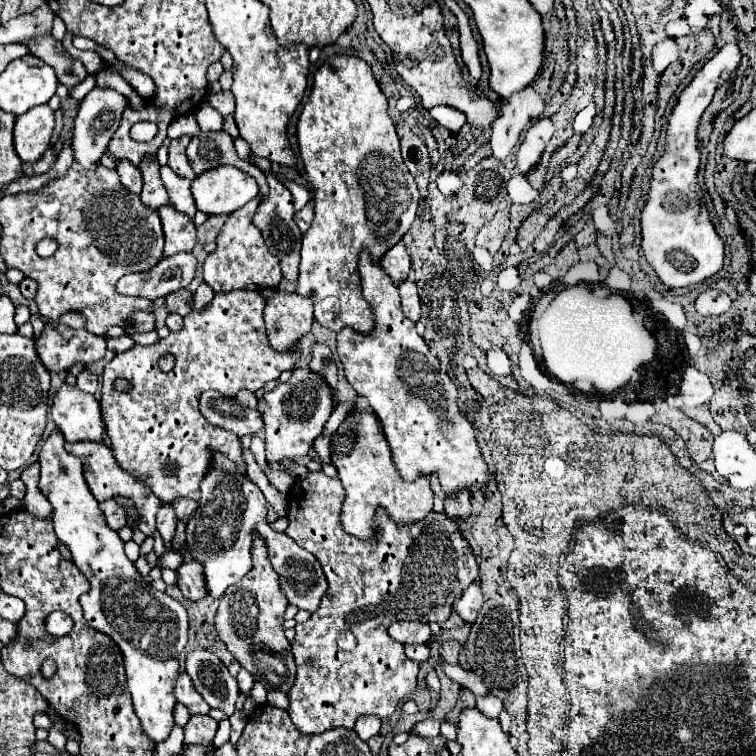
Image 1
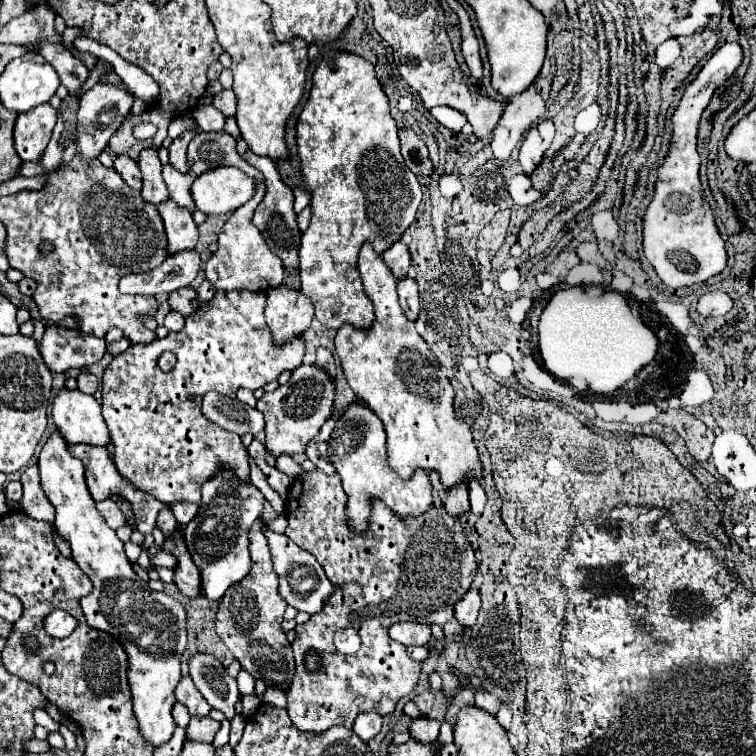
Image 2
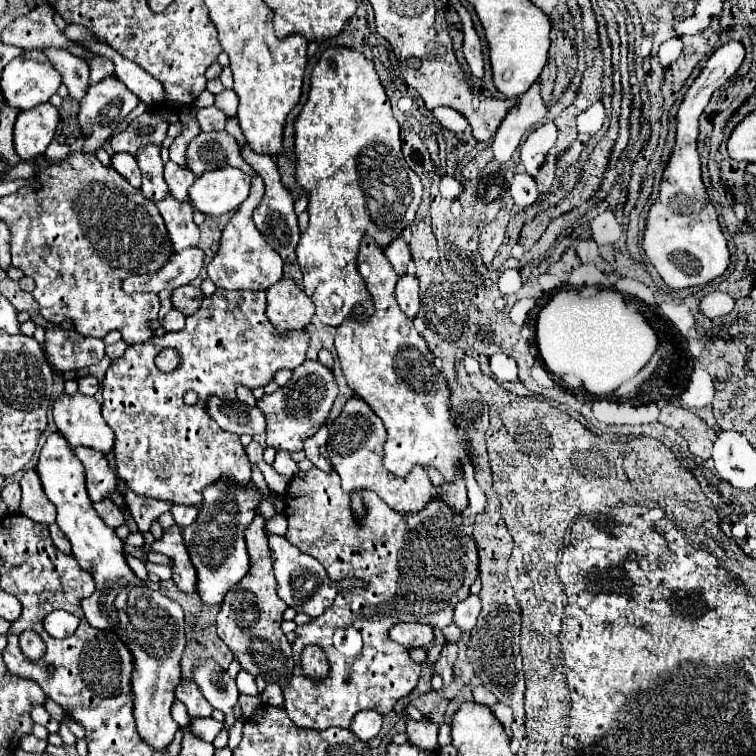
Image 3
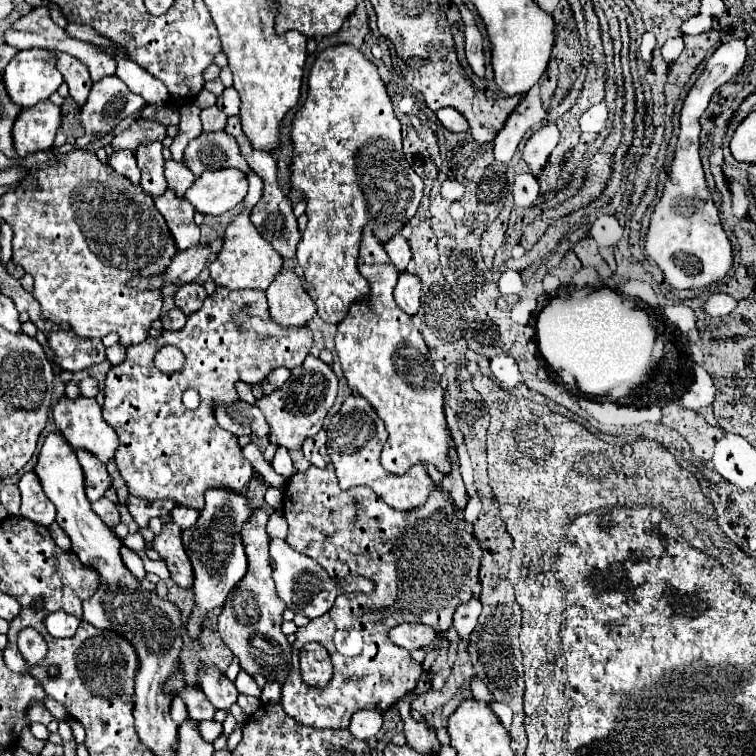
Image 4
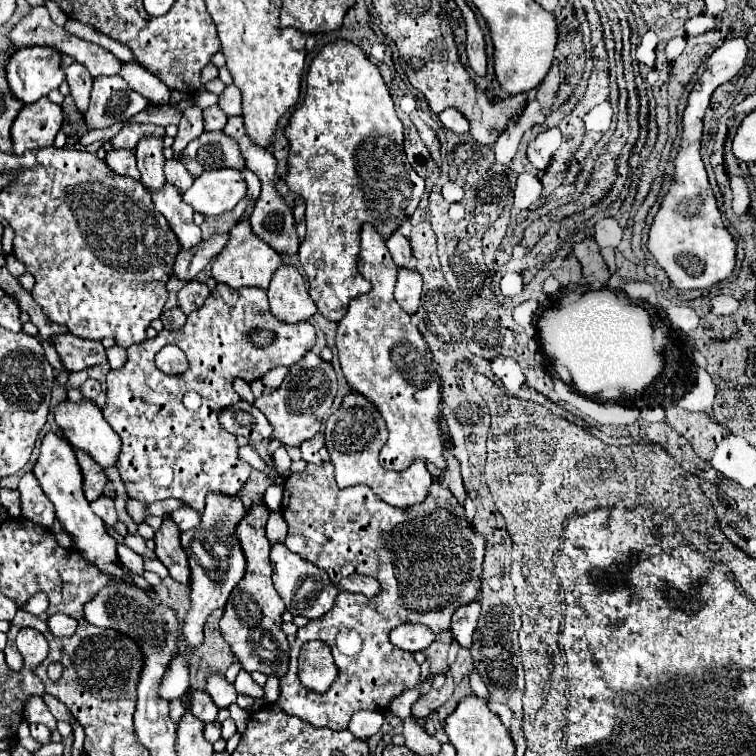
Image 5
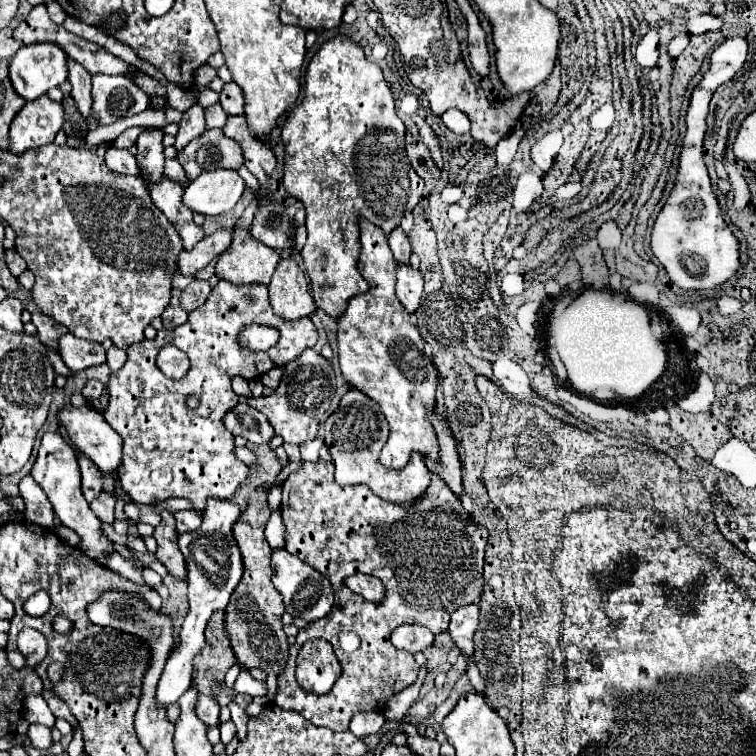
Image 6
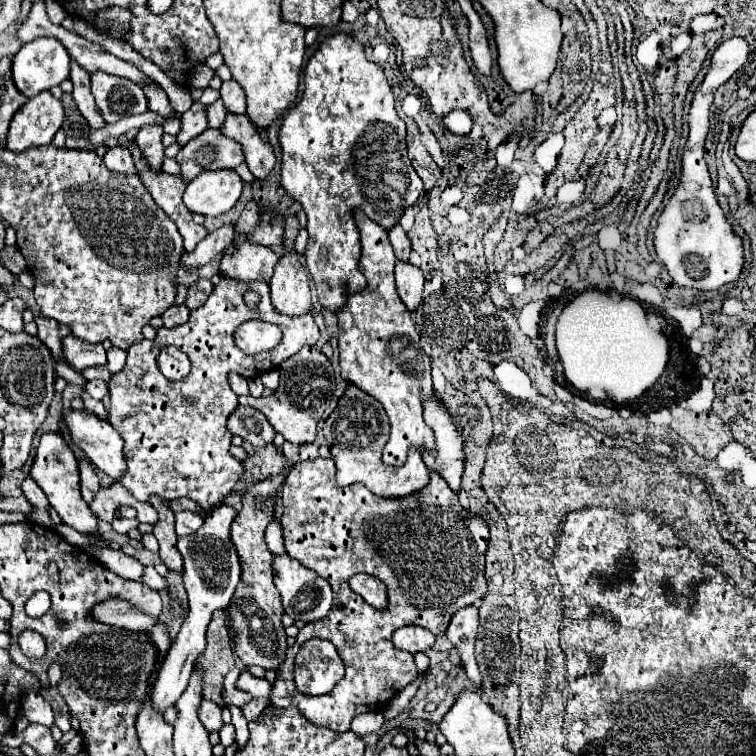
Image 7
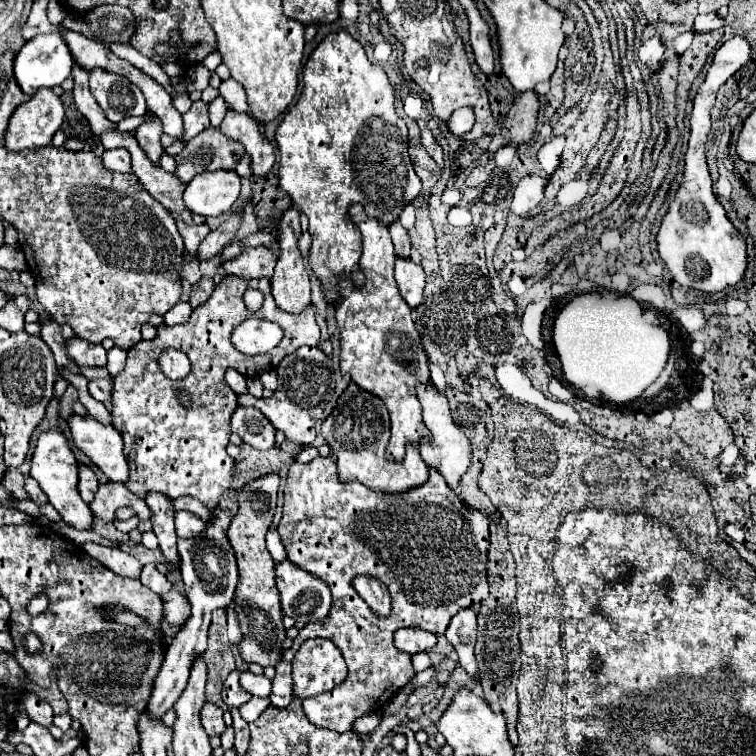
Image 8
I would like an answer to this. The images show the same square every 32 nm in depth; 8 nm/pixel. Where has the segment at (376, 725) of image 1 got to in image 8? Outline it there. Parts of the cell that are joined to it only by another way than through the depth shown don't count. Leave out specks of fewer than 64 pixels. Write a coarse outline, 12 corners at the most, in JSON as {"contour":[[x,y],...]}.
{"contour":[[364,714],[354,720],[356,734],[368,734],[382,722],[380,714]]}

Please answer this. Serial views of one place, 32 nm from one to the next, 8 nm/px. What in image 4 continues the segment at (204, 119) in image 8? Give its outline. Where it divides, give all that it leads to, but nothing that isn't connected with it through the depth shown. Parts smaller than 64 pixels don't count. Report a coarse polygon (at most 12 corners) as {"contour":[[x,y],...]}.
{"contour":[[180,108],[180,132],[170,146],[172,160],[184,162],[184,148],[202,134],[200,108]]}

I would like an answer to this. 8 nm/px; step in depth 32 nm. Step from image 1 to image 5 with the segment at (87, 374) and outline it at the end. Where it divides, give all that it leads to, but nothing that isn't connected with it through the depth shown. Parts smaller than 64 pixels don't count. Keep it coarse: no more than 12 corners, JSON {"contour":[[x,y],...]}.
{"contour":[[88,378],[80,386],[84,398],[100,394],[100,382]]}

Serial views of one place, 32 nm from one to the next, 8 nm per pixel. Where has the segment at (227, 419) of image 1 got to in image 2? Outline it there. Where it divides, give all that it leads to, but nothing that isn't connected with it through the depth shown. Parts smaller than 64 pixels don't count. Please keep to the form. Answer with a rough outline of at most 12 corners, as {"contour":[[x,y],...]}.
{"contour":[[218,392],[202,396],[202,414],[238,436],[256,436],[264,418],[256,408]]}

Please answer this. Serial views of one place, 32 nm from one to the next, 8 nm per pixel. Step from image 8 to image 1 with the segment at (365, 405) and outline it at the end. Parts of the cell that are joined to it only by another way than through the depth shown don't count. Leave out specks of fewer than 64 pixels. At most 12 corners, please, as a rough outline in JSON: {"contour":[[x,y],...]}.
{"contour":[[354,410],[330,448],[346,492],[344,532],[378,532],[432,512],[428,478],[406,482],[370,412]]}

